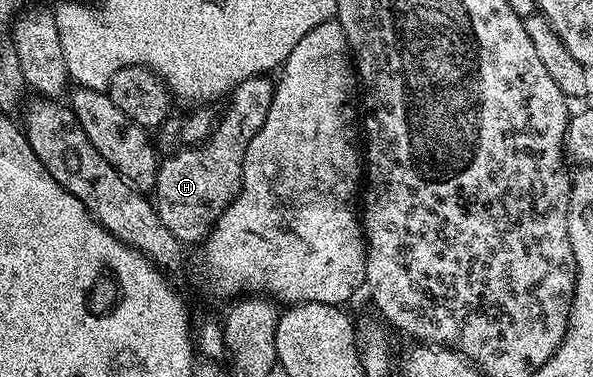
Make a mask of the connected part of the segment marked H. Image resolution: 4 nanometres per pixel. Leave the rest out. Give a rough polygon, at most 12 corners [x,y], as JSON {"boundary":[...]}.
{"boundary":[[269,76],[233,89],[212,138],[158,165],[157,215],[204,243],[237,198]]}

